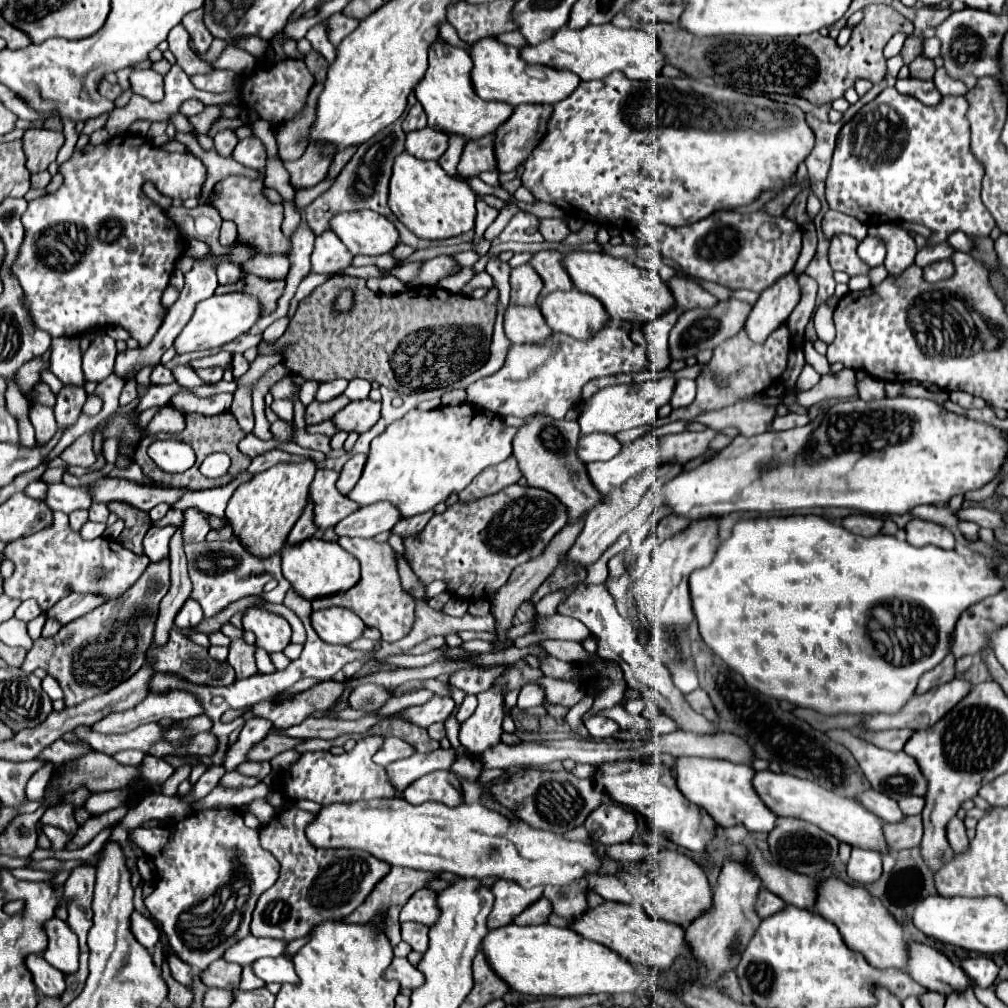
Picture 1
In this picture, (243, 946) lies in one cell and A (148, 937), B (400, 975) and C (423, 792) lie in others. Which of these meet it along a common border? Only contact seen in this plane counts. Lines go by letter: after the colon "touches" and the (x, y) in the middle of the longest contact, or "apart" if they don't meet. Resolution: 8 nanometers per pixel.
A: apart
B: apart
C: apart

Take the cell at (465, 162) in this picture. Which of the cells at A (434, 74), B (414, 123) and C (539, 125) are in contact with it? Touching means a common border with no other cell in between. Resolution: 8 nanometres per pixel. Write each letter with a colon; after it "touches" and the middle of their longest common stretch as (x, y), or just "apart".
A: touches (481, 137)
B: apart
C: touches (493, 152)

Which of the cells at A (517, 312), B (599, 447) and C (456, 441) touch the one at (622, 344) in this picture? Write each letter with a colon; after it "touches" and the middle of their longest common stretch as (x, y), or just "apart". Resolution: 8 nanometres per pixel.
A: touches (533, 343)
B: apart
C: touches (484, 407)

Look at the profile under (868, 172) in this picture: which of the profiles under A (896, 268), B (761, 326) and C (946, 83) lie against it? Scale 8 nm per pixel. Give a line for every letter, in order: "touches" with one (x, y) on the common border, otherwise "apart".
A: touches (883, 223)
B: apart
C: touches (953, 94)

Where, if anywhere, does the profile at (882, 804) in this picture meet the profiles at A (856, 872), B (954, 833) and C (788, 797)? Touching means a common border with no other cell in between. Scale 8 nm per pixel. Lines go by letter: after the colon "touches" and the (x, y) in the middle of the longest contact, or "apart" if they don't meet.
A: apart
B: apart
C: touches (869, 810)

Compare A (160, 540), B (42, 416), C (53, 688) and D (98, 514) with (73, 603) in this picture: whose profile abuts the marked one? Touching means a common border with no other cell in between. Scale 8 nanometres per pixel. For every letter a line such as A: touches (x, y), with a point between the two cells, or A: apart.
A: apart
B: apart
C: apart
D: apart

